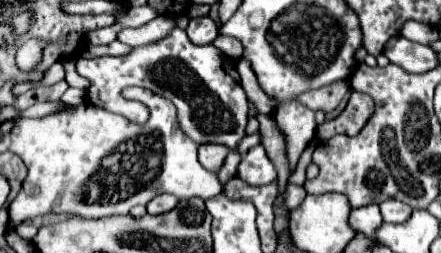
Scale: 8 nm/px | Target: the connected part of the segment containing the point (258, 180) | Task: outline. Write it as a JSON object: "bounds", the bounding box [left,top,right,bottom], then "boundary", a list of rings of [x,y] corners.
{"bounds":[238,144,276,186],"boundary":[[[258,144],[254,148],[248,150],[248,154],[242,156],[240,164],[238,164],[238,174],[240,180],[260,186],[260,184],[270,184],[276,180],[276,170],[272,166],[272,162],[268,160],[264,148]]]}

